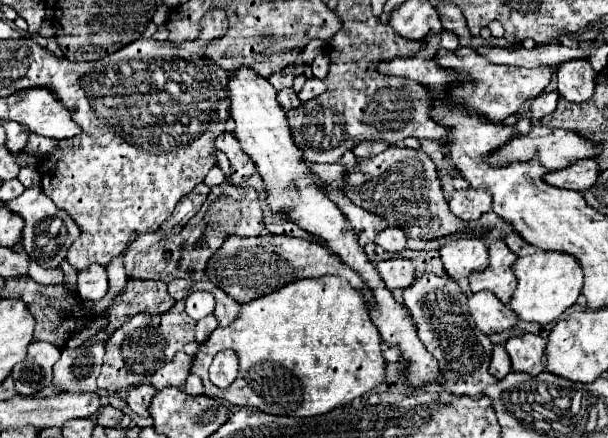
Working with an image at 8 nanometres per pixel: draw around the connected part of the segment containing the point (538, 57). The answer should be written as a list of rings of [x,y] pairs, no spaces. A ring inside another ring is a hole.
[[[559,43],[537,45],[535,49],[501,49],[501,47],[481,47],[479,55],[491,63],[499,65],[519,65],[519,67],[543,67],[561,65],[571,59],[587,59],[583,49],[569,49]]]

